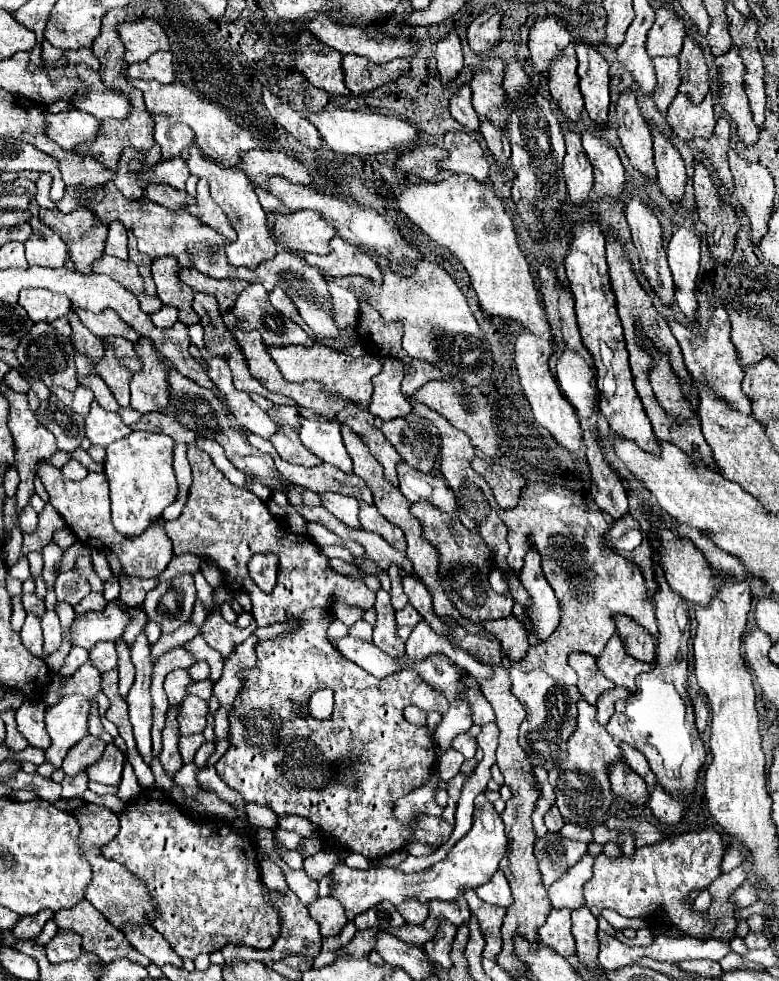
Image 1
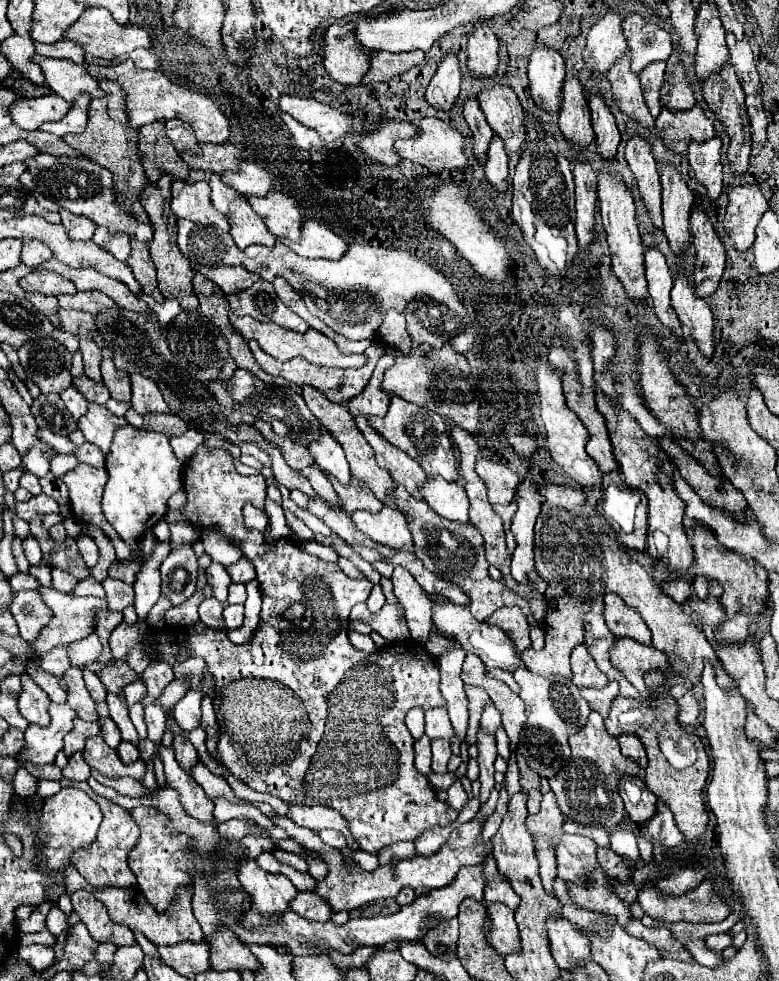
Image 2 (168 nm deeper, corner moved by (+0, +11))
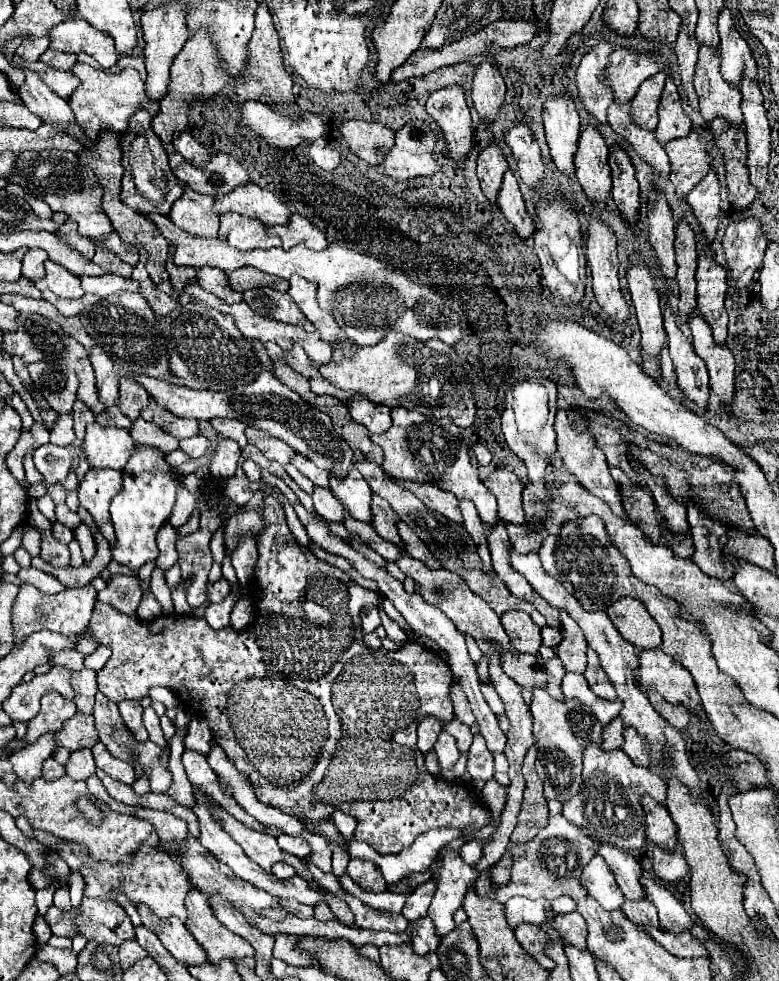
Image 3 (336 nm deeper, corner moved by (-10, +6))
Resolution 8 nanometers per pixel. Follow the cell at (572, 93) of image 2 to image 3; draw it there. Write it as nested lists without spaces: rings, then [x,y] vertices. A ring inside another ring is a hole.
[[[583,124],[573,162],[579,184],[587,198],[595,202],[605,202],[611,192],[611,168],[607,164],[607,154],[609,146],[601,132],[591,124]]]

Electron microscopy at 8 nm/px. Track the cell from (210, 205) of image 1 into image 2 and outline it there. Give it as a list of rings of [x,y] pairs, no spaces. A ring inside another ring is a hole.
[[[173,181],[171,191],[171,211],[179,219],[189,219],[193,223],[201,225],[213,225],[223,231],[229,229],[229,223],[225,217],[213,209],[209,199],[209,185],[207,181],[197,183],[185,183],[185,181]]]

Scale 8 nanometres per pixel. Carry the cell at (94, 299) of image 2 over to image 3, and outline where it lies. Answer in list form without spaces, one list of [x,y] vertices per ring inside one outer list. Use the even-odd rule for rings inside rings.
[[[45,290],[43,292],[43,298],[49,300],[61,314],[65,316],[79,316],[83,310],[85,310],[85,300],[63,300],[63,298],[57,298],[53,292]]]

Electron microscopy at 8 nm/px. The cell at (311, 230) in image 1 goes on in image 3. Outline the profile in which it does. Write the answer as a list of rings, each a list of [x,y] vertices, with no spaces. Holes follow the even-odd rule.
[[[247,184],[247,186],[239,186],[235,190],[231,190],[225,196],[219,196],[215,200],[215,212],[223,214],[223,212],[241,212],[245,216],[251,218],[263,218],[265,224],[279,224],[285,226],[289,224],[291,218],[291,210],[285,202],[281,202],[275,194],[271,194],[269,190],[259,188],[257,184]]]

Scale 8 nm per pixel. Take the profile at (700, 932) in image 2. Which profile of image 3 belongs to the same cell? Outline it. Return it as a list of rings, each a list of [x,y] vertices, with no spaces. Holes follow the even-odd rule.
[[[641,870],[641,882],[645,886],[645,894],[651,898],[651,902],[655,904],[659,912],[659,922],[661,922],[663,932],[683,934],[687,932],[687,928],[695,924],[693,916],[685,912],[685,908],[679,904],[673,892],[667,890],[663,884],[659,884],[651,872]]]

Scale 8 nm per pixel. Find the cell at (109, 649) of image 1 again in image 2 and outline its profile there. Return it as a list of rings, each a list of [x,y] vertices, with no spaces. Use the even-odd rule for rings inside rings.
[[[91,633],[89,637],[85,637],[85,639],[67,647],[69,661],[71,661],[73,667],[85,667],[101,655],[101,649],[103,649],[103,645],[101,645],[99,637],[95,633]]]

